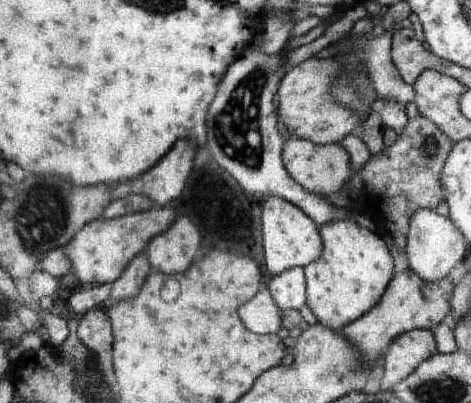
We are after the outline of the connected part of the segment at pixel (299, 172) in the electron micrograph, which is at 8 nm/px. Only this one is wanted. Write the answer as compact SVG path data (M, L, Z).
M291 136L283 143L281 158L288 175L310 193L330 198L348 183L352 176L350 156L340 144L318 144Z

